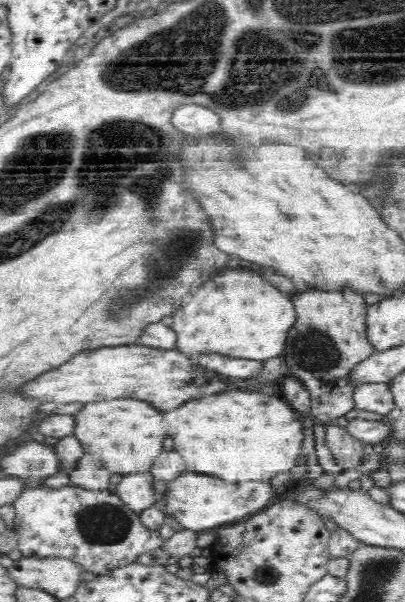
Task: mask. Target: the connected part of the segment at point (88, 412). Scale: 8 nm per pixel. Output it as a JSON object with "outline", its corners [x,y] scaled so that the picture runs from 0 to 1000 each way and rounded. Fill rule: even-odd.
{"outline":[[[306,659],[215,668],[188,686],[183,723],[207,738],[212,752],[247,756],[257,772],[299,789],[365,781],[380,762],[405,749],[405,729],[415,723],[415,701],[405,681],[375,666],[341,659]]]}

